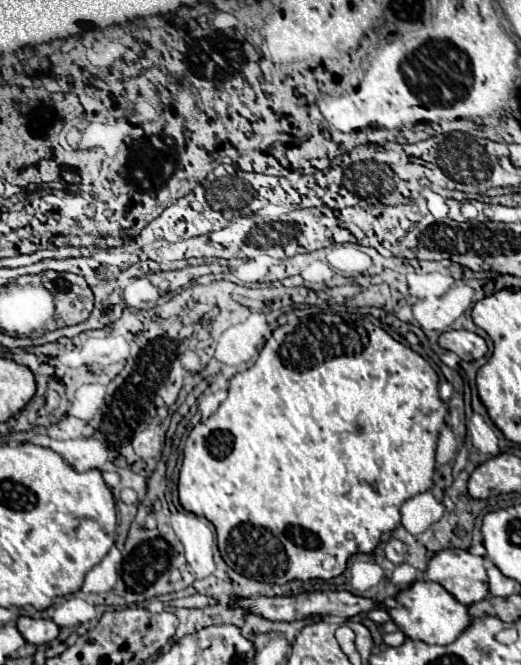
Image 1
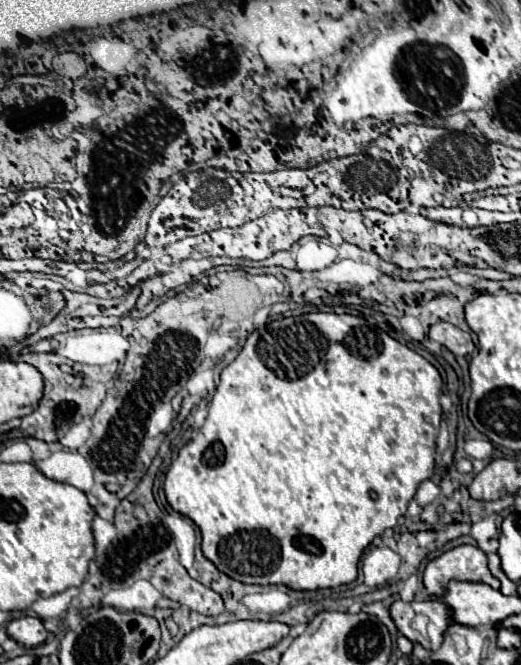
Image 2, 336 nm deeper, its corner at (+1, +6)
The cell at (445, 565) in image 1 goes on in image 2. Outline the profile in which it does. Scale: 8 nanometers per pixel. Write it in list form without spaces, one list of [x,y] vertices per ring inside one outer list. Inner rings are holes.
[[[459,545],[429,561],[423,575],[425,589],[441,597],[449,581],[481,581],[499,589],[499,581],[487,569],[485,553],[475,545]]]

